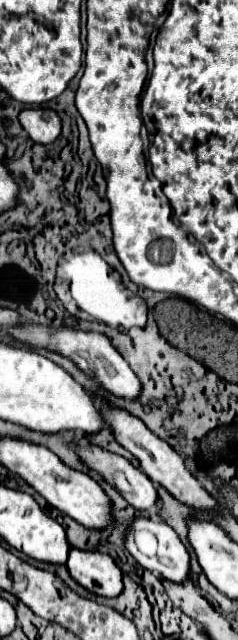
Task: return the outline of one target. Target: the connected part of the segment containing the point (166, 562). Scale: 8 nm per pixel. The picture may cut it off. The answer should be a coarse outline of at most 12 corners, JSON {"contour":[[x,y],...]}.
{"contour":[[134,517],[128,553],[168,581],[184,581],[190,555],[176,531]]}

